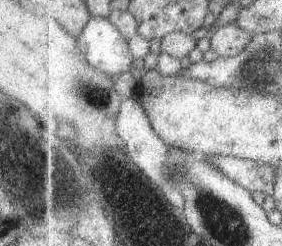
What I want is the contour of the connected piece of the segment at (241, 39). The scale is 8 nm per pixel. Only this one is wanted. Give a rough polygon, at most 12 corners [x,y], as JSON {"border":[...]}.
{"border":[[235,22],[211,35],[219,57],[241,54],[254,33]]}

